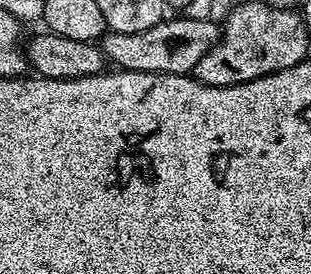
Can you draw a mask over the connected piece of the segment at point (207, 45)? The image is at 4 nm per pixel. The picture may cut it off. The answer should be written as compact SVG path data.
M167 16L162 22L153 24L153 28L145 28L145 32L117 32L112 30L99 39L97 45L112 67L133 72L153 72L154 74L191 74L201 64L201 56L212 50L219 43L220 23L210 22L207 18L179 18L183 16Z

